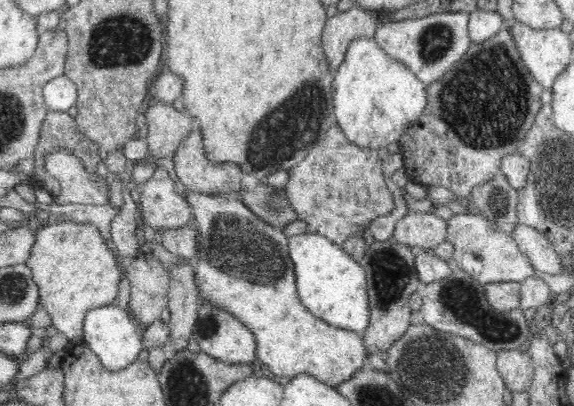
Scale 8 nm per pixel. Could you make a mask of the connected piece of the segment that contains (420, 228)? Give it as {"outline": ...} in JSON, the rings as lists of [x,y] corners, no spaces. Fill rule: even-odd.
{"outline":[[[410,209],[396,222],[392,237],[406,246],[431,251],[445,241],[446,233],[448,224],[445,219],[432,212],[420,213]]]}

